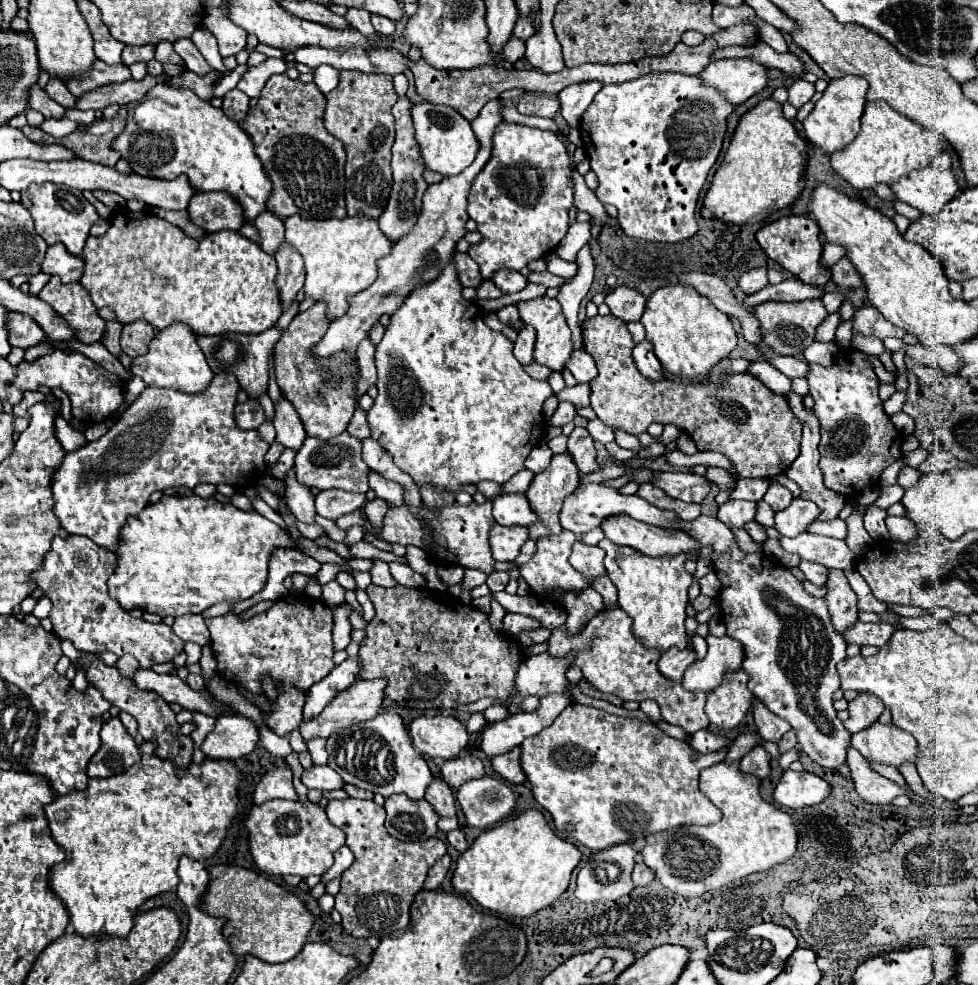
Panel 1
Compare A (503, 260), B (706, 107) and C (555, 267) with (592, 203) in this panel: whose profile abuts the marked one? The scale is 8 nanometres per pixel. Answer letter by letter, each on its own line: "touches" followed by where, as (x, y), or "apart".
A: touches (573, 187)
B: touches (597, 198)
C: apart

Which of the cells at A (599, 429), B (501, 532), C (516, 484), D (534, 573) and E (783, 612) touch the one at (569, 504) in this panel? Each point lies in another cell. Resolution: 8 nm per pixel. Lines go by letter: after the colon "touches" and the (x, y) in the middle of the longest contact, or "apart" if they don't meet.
A: apart
B: apart
C: apart
D: touches (571, 532)
E: touches (673, 524)

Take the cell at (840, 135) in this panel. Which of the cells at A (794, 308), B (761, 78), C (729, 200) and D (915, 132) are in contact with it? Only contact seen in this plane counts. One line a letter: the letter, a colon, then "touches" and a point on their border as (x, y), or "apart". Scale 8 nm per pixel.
A: apart
B: apart
C: touches (806, 140)
D: touches (857, 134)

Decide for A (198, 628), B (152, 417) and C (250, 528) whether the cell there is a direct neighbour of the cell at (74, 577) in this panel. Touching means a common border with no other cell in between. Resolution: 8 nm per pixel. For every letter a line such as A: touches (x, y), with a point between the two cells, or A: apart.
A: touches (176, 635)
B: touches (93, 541)
C: touches (108, 587)

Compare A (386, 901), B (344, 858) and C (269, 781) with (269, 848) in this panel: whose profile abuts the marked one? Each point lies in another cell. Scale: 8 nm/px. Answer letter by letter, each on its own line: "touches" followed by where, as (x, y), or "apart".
A: touches (335, 825)
B: touches (333, 859)
C: touches (276, 798)

